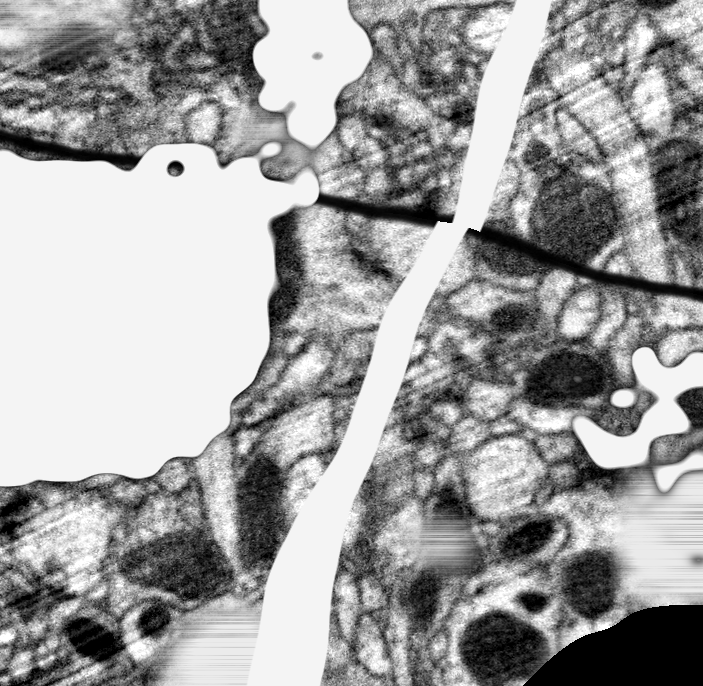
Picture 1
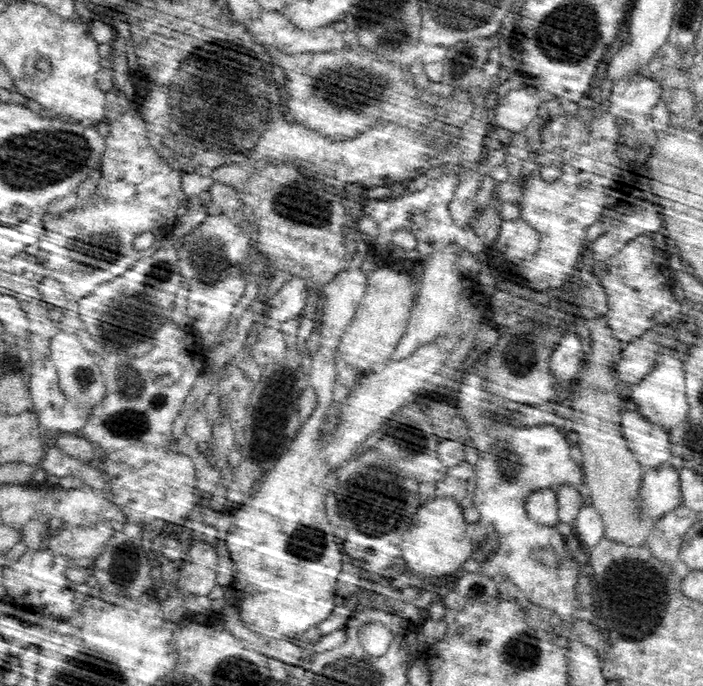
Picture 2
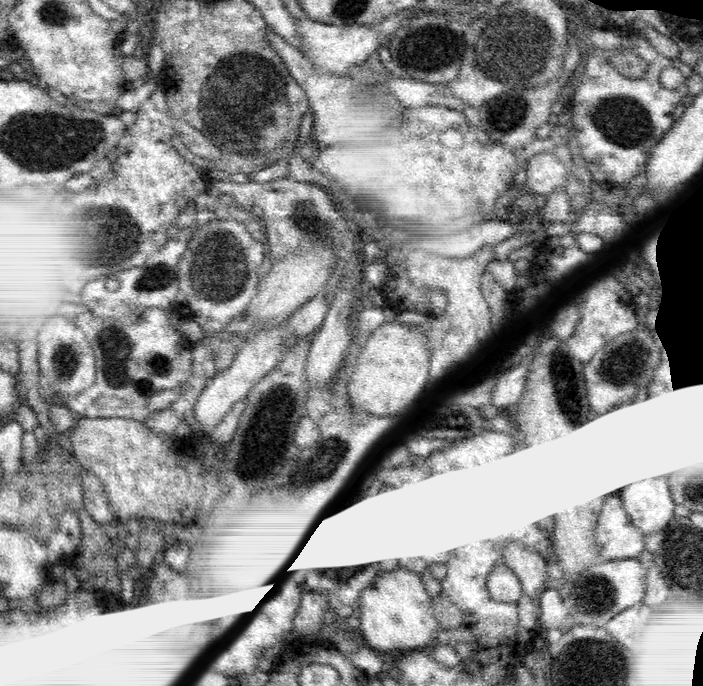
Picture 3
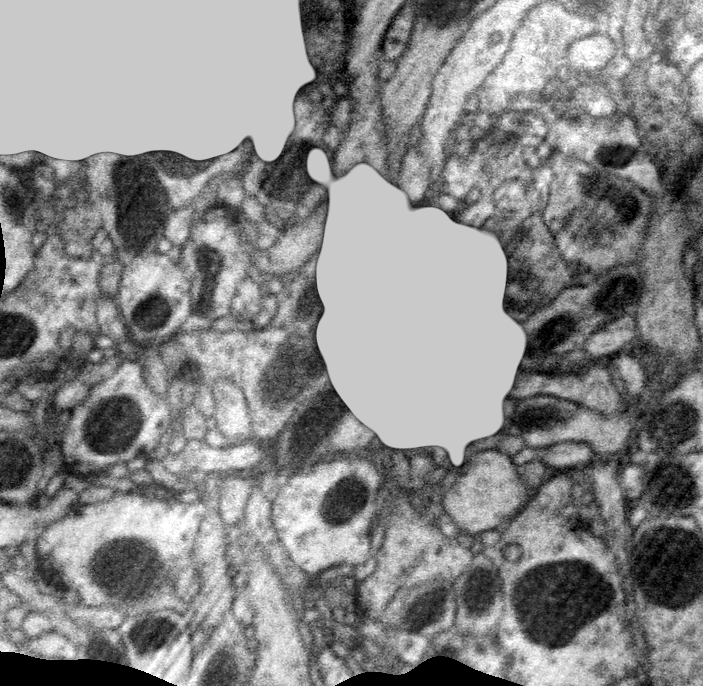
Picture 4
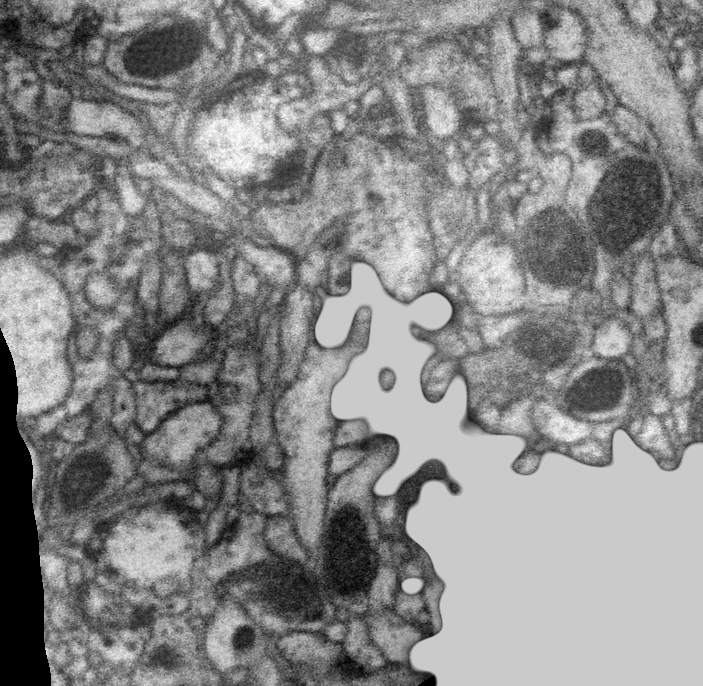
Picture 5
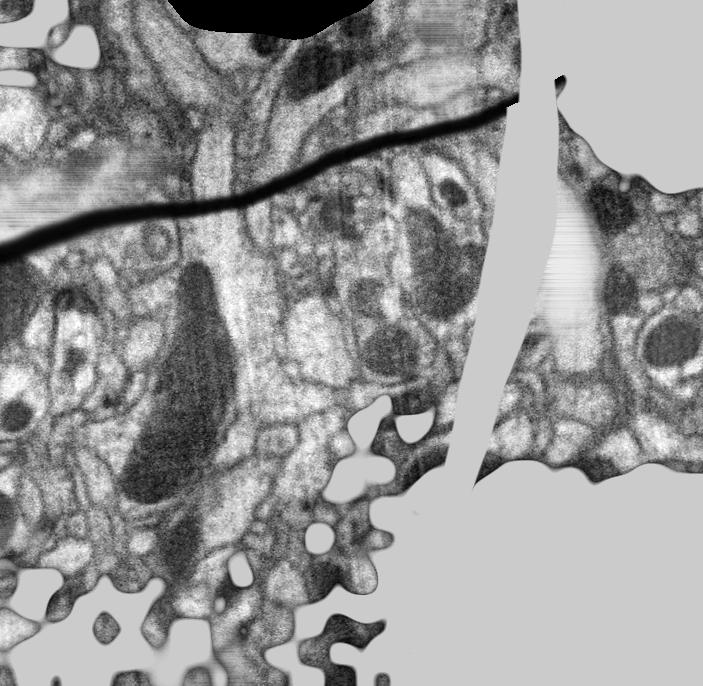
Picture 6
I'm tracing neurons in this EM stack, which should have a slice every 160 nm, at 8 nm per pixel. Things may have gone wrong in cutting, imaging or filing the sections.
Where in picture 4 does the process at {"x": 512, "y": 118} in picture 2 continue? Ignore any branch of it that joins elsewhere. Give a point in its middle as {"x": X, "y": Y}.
{"x": 591, "y": 54}

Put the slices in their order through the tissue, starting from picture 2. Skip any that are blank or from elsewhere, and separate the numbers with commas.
2, 3, 4, 6, 1, 5

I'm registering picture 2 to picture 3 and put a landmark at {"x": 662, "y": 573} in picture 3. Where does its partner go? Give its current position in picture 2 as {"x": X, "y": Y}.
{"x": 694, "y": 484}

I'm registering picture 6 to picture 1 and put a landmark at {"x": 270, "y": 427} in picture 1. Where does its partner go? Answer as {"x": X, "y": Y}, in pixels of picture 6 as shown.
{"x": 181, "y": 526}

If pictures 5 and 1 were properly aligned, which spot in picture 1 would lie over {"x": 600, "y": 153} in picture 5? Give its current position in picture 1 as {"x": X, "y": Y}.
{"x": 547, "y": 165}

